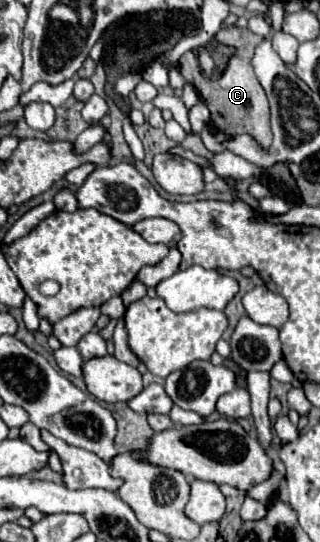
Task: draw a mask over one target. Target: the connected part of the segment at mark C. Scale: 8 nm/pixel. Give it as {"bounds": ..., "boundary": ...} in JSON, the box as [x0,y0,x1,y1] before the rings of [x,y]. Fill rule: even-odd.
{"bounds":[178,30,272,150],"boundary":[[[250,30],[244,32],[244,48],[236,50],[236,54],[230,58],[226,72],[222,74],[222,78],[218,80],[210,80],[202,74],[198,58],[194,52],[184,52],[180,56],[178,62],[178,70],[182,72],[182,76],[186,78],[186,82],[190,82],[192,86],[196,86],[202,94],[202,98],[206,100],[206,106],[210,112],[218,114],[216,118],[210,118],[212,126],[216,130],[222,130],[222,124],[228,124],[230,128],[242,128],[242,130],[222,130],[228,138],[234,138],[238,134],[250,134],[264,150],[270,148],[272,144],[272,132],[270,132],[270,110],[268,110],[268,100],[264,90],[260,88],[260,82],[252,70],[252,56],[254,56],[254,48],[262,38],[258,38],[256,34],[252,34]]]}

